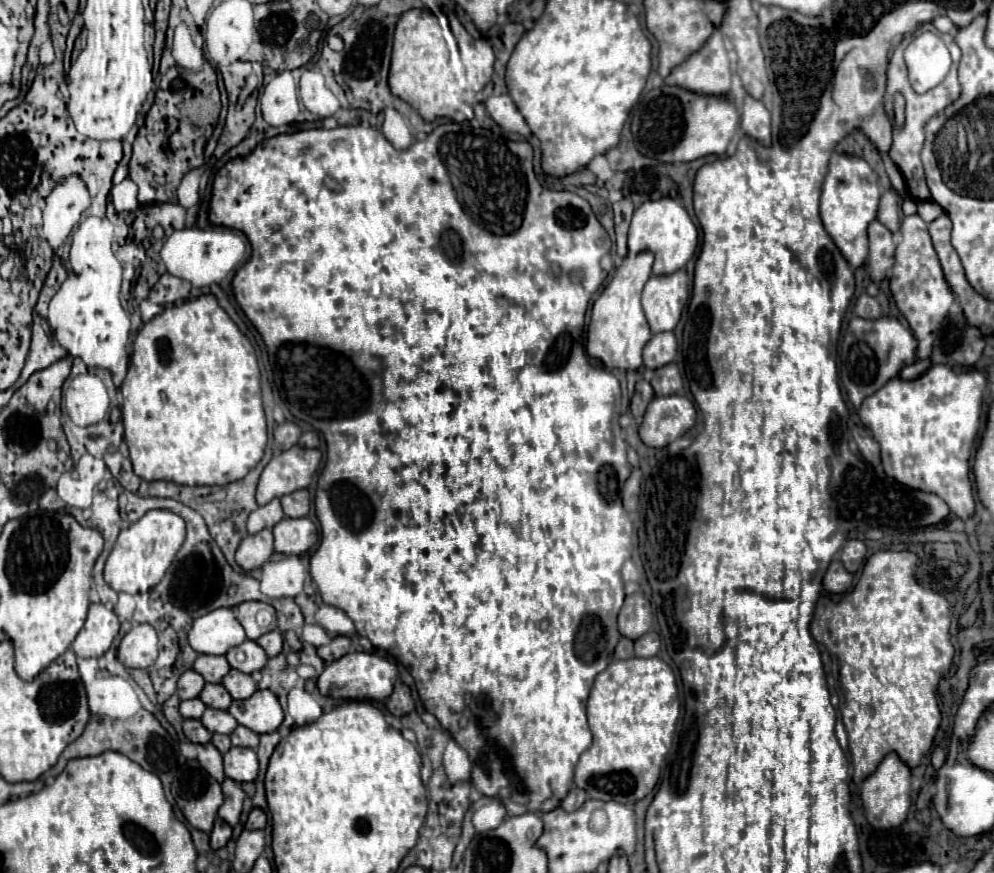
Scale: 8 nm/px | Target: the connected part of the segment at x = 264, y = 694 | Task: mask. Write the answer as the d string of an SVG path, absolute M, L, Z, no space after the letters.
M256 690L246 700L234 700L228 712L238 720L238 724L256 734L274 732L284 720L284 710L276 694L270 690Z

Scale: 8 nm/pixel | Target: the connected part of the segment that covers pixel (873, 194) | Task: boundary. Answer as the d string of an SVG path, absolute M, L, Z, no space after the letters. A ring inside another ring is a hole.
M834 154L830 158L830 168L820 196L820 216L826 232L830 234L830 238L852 268L860 268L868 258L866 228L876 218L880 194L882 192L876 184L876 174L866 160L842 154Z

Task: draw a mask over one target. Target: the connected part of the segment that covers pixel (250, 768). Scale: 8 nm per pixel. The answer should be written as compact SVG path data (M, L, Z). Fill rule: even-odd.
M232 746L224 754L224 772L236 782L252 782L258 776L258 758L252 748Z

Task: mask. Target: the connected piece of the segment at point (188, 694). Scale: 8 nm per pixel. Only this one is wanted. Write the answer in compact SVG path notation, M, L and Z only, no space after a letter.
M194 670L184 672L180 676L180 680L178 680L178 696L180 696L180 700L198 698L198 694L204 688L204 684L206 684L206 680L198 672L194 672Z

